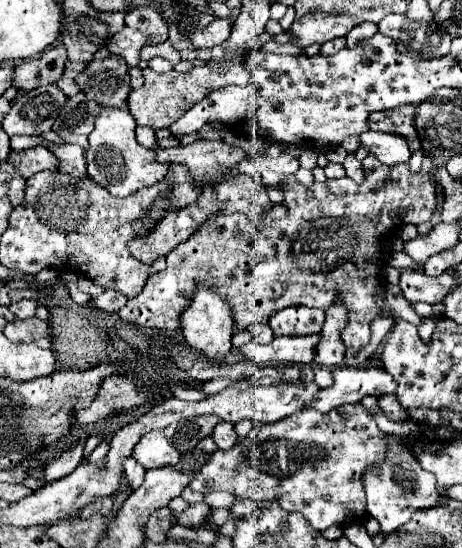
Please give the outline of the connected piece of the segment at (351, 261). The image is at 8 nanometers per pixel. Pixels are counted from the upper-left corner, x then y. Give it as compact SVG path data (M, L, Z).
M368 155L362 161L362 166L366 173L366 181L362 185L354 185L350 179L342 177L326 181L326 189L304 189L302 197L290 195L284 199L284 203L274 203L258 223L252 223L244 213L208 217L206 223L188 241L180 243L166 255L166 269L150 275L144 291L138 297L126 301L126 305L118 311L120 319L140 327L176 329L180 325L180 313L184 307L188 307L194 289L200 283L212 283L232 305L234 321L240 329L246 329L254 323L266 323L272 313L284 307L306 305L326 309L334 303L336 295L344 297L350 313L342 341L356 351L368 345L370 323L374 317L378 317L378 313L384 317L402 317L412 325L420 325L424 319L418 316L406 299L392 297L384 291L386 309L378 311L372 295L380 285L378 275L382 271L382 251L392 231L406 223L430 221L436 211L436 181L432 177L432 159L424 157L422 169L418 173L410 173L408 163L390 167L380 163L374 155Z

